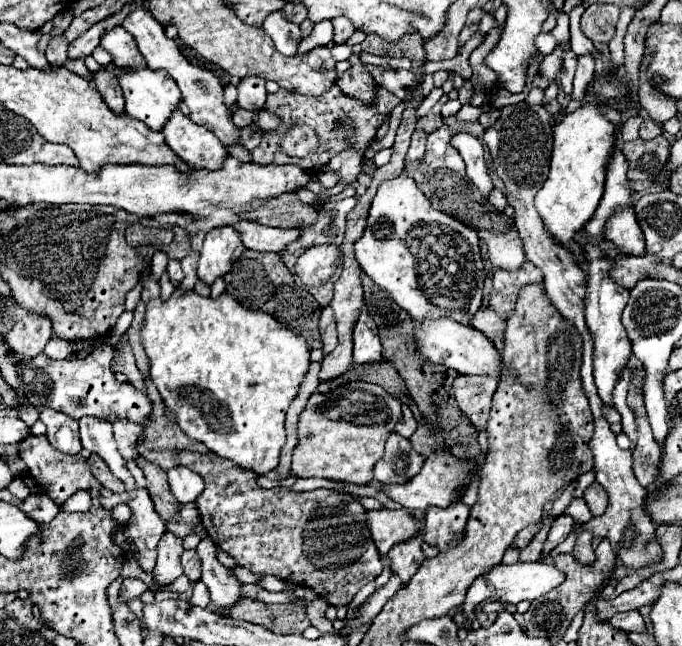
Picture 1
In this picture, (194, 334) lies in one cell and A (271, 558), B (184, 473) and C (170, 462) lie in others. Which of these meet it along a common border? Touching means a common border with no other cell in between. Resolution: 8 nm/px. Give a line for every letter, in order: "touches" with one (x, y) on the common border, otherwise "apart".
A: touches (235, 463)
B: apart
C: touches (193, 438)

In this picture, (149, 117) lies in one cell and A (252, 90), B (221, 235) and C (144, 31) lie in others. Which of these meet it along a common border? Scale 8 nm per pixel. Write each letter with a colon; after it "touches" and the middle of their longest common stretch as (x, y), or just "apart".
A: apart
B: apart
C: touches (169, 76)

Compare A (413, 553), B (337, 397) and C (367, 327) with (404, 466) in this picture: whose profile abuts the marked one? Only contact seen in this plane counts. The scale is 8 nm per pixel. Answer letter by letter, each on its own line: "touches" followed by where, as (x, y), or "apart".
A: apart
B: touches (381, 457)
C: apart

